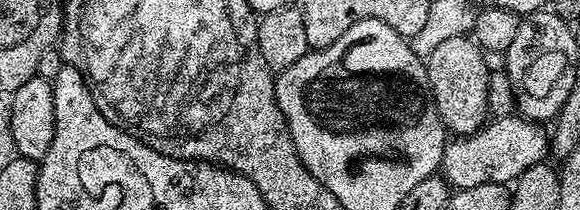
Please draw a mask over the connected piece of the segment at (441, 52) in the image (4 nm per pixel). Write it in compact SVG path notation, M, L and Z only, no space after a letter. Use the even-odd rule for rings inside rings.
M467 35L439 44L425 59L431 97L435 101L435 110L439 112L439 118L443 121L443 128L448 134L467 137L470 133L482 129L488 120L487 96L491 73L489 68L487 69L486 59L488 60L484 50Z

